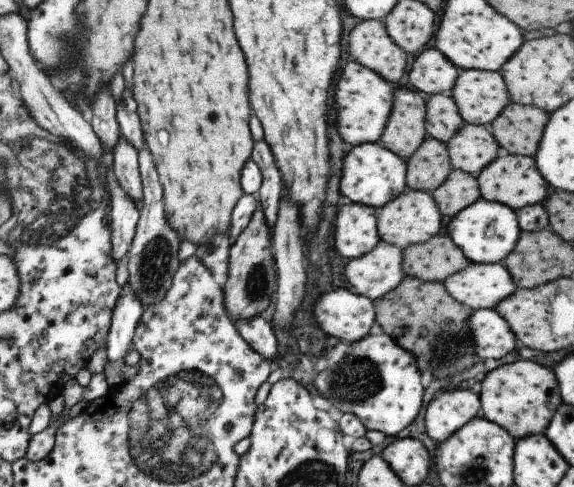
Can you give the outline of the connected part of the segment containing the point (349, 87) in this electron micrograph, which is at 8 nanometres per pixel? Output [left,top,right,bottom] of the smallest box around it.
[335,60,394,146]

